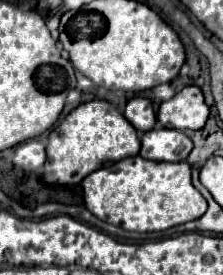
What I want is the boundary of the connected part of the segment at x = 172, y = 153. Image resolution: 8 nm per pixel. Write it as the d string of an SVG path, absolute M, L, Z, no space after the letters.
M151 129L141 137L141 157L153 161L185 161L193 149L191 139L177 129Z

